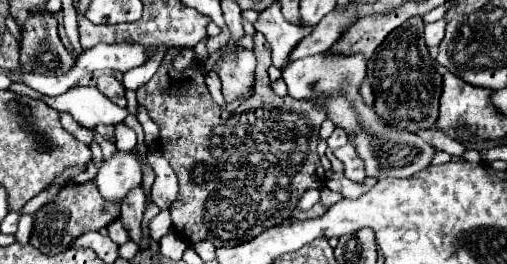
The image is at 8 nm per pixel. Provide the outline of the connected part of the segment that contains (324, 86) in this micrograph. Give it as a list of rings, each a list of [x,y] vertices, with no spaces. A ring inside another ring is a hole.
[[[314,55],[314,57],[304,57],[300,61],[292,61],[288,69],[282,71],[282,79],[288,85],[288,95],[294,99],[314,99],[314,97],[326,97],[324,107],[328,113],[328,119],[336,127],[344,127],[348,131],[348,137],[356,143],[358,155],[366,163],[366,173],[376,179],[386,179],[386,177],[412,177],[414,173],[422,171],[428,167],[434,147],[426,143],[422,137],[388,127],[386,121],[382,121],[372,107],[368,107],[360,93],[358,87],[362,79],[366,77],[366,59],[360,55],[350,55],[350,57],[336,57],[336,55]],[[310,85],[316,85],[314,91],[310,91]]]

